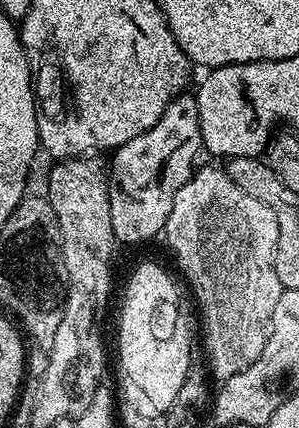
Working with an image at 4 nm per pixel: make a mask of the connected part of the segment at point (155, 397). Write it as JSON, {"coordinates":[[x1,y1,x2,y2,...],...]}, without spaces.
{"coordinates":[[143,262,131,274,127,282,127,291,123,294,123,307,119,310,119,366,122,373,138,383,142,391,157,404,157,408,166,412,177,397,181,384,185,381,189,368,190,348,187,340,187,322,179,311,180,283,171,279,171,274,155,262]]}

